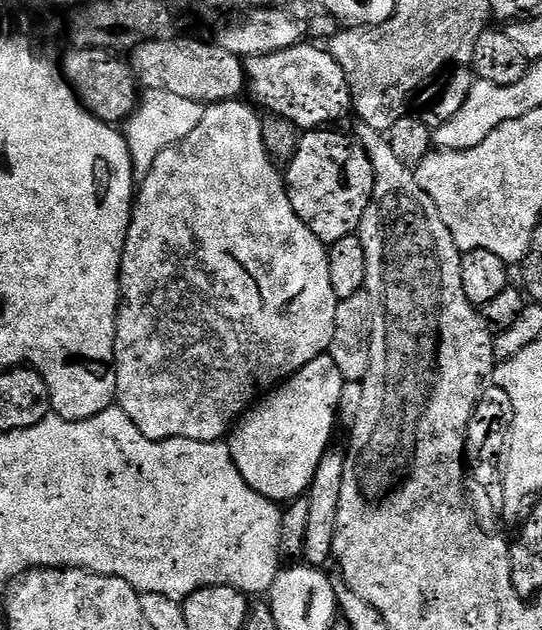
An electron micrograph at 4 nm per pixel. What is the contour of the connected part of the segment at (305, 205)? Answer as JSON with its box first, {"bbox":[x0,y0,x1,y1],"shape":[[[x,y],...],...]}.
{"bbox":[285,129,375,244],"shape":[[[338,129],[306,131],[300,137],[296,155],[285,169],[287,196],[293,212],[325,244],[345,240],[358,231],[375,187],[370,153],[335,130]]]}

